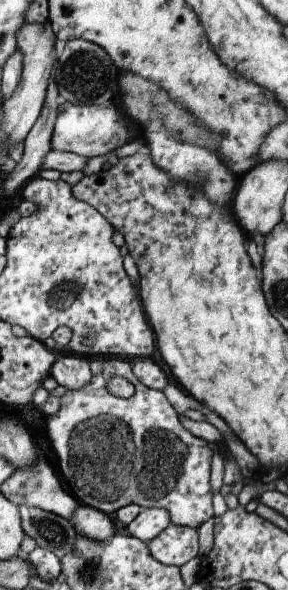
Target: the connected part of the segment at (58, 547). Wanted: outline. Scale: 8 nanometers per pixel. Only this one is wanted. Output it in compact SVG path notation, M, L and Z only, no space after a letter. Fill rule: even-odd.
M19 505L22 527L27 536L35 540L38 547L50 550L63 558L73 550L77 537L74 526L65 517L37 507Z

